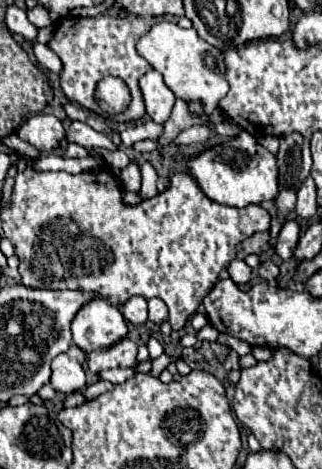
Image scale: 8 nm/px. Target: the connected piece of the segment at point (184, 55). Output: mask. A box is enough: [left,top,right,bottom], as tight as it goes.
[137,20,229,116]

